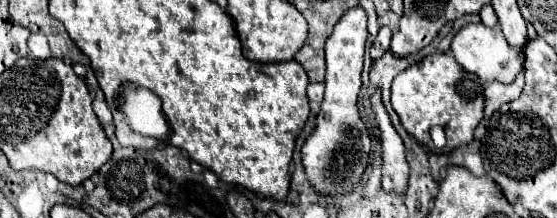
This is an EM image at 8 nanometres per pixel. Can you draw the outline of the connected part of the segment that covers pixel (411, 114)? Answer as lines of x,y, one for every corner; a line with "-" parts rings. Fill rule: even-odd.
433,53
425,59
407,67
393,81
391,105
401,119
401,125
409,135
413,135
421,145
427,145
431,151
449,153
473,139
473,131
483,119
483,87
477,75
465,71
451,55
-
433,125
445,127
447,145
443,149
435,149
429,129

